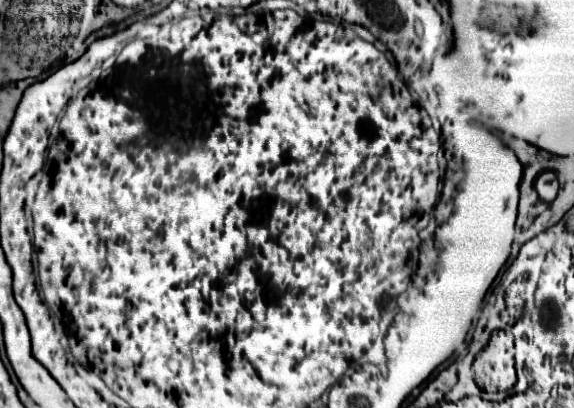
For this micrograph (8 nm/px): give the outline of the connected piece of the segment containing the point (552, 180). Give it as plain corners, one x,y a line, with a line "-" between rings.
552,171
540,173
534,183
534,189
544,203
550,203
552,199
556,199
556,175

